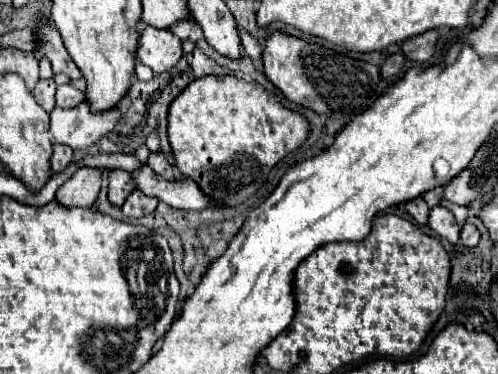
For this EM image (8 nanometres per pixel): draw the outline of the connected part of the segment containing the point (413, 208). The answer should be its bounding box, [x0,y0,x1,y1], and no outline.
[406,198,430,224]

